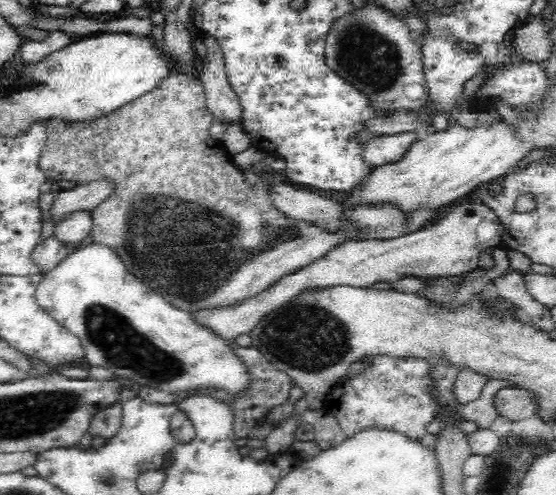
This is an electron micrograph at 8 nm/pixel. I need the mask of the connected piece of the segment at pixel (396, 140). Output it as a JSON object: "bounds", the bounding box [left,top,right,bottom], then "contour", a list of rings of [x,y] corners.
{"bounds":[365,132,416,167],"contour":[[[416,132],[382,135],[382,138],[370,140],[370,144],[366,144],[365,156],[368,157],[369,164],[376,167],[395,165],[405,159],[416,140]]]}

